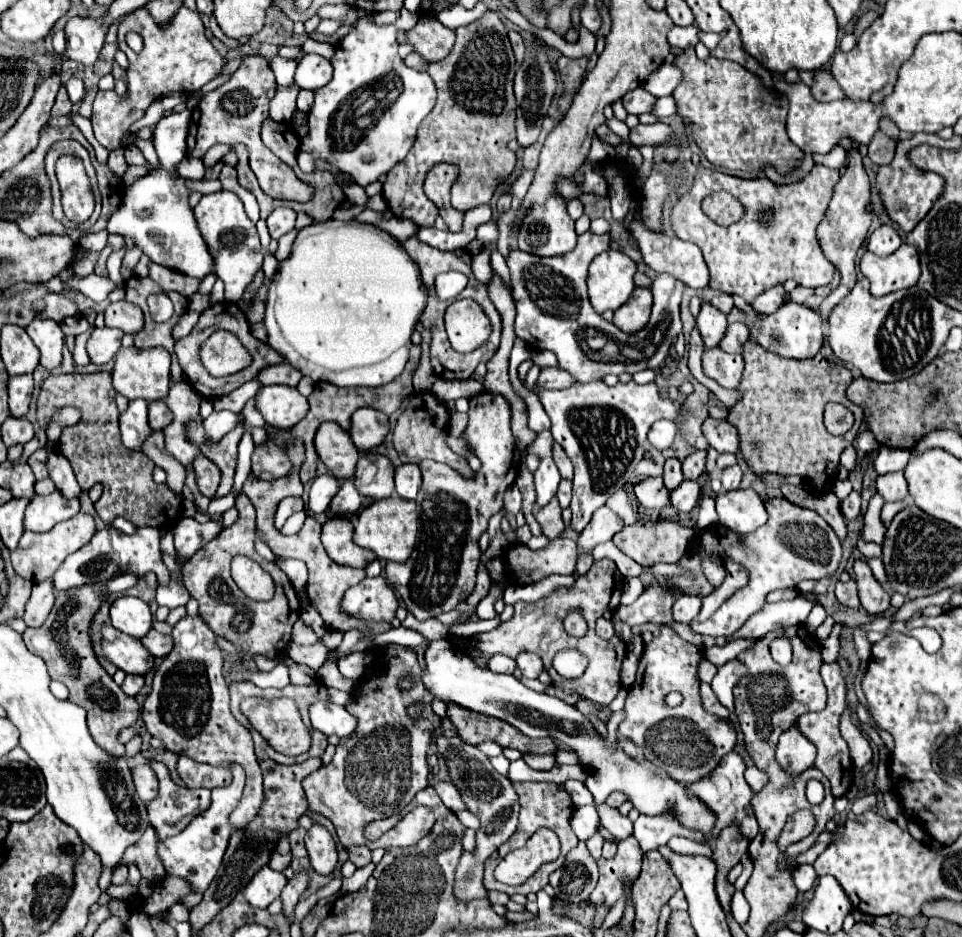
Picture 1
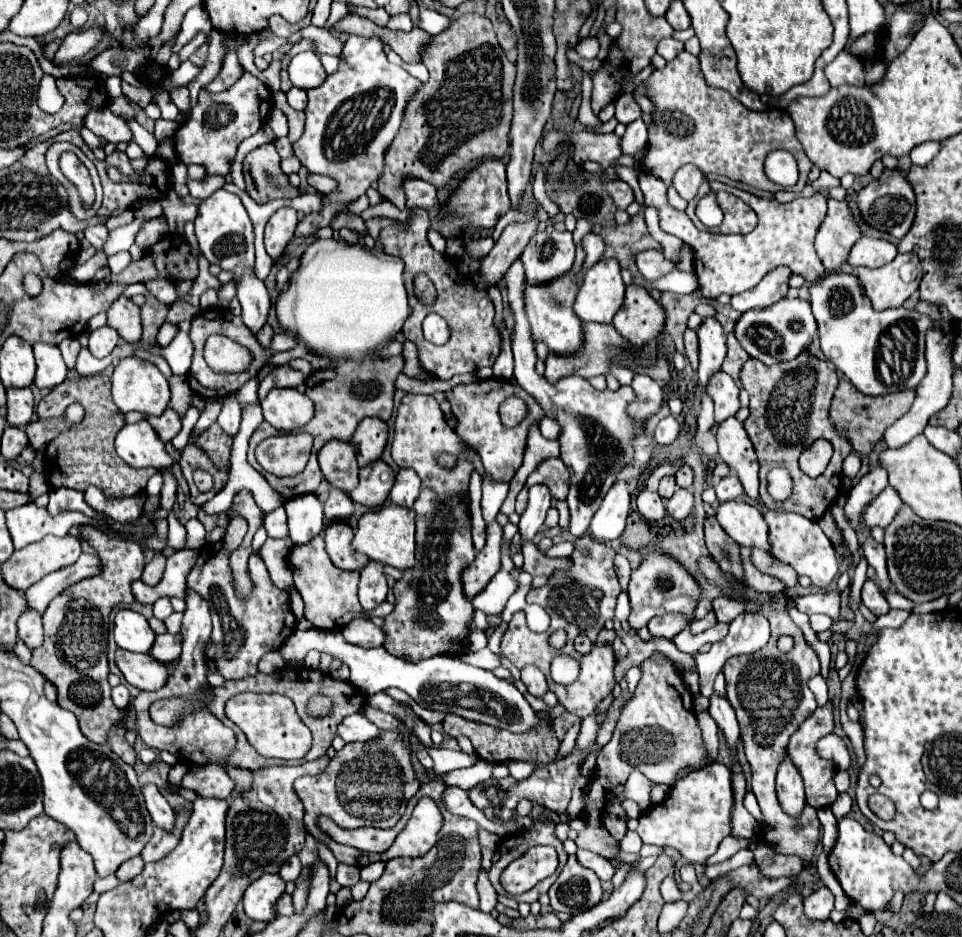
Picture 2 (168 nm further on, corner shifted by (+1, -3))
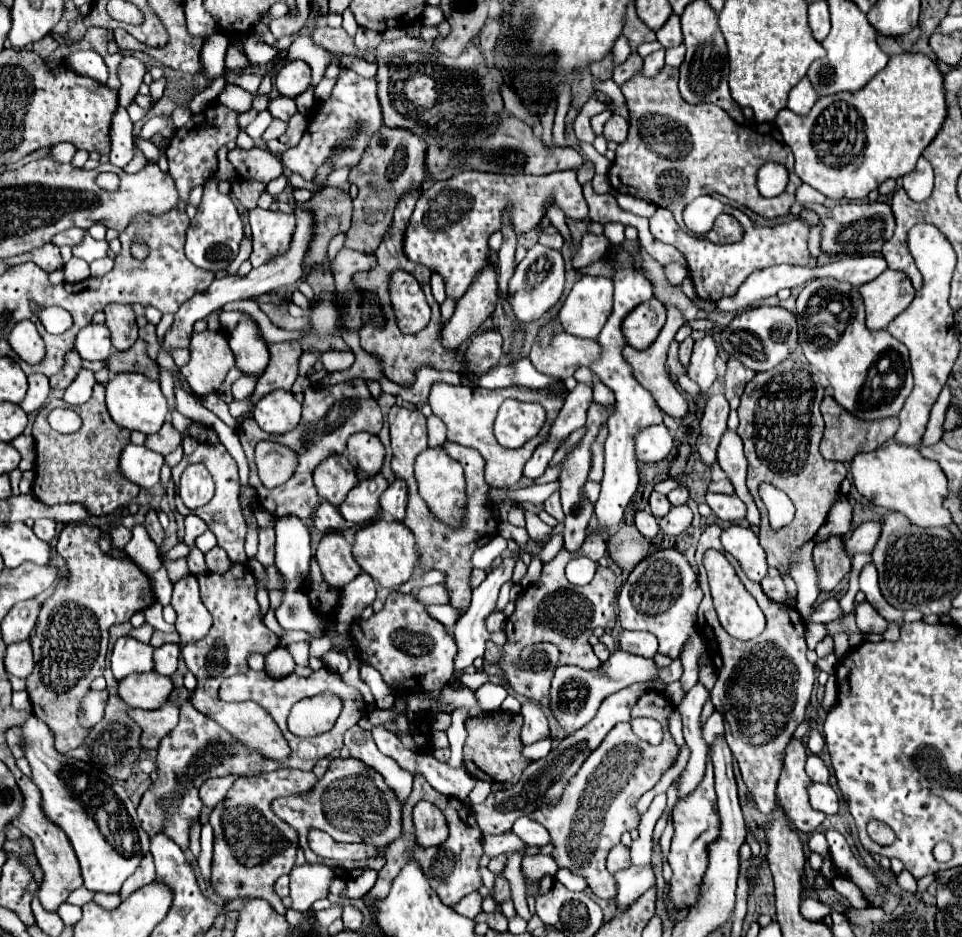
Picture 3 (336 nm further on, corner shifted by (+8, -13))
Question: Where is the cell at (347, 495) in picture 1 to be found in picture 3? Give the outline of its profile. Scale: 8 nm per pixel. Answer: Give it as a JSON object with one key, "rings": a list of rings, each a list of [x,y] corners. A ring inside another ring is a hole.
{"rings":[[[321,503],[313,515],[313,523],[321,533],[331,533],[331,531],[343,531],[347,527],[347,521],[339,513],[337,507],[331,503]]]}

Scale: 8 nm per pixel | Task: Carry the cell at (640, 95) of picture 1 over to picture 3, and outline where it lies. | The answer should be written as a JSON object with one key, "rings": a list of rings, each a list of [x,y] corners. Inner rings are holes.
{"rings":[[[613,113],[613,117],[605,123],[605,131],[603,135],[607,137],[607,141],[615,141],[615,143],[623,143],[627,139],[627,131],[629,131],[629,123],[625,117]]]}

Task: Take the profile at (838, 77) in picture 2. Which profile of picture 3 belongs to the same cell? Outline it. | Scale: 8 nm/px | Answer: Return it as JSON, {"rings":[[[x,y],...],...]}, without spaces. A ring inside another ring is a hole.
{"rings":[[[803,77],[801,83],[797,83],[791,89],[789,101],[787,101],[787,109],[795,111],[797,115],[807,115],[817,99],[819,99],[819,95],[817,95],[813,83],[809,81],[809,77]]]}

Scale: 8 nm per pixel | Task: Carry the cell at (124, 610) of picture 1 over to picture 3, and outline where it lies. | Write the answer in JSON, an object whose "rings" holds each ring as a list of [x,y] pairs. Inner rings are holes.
{"rings":[[[119,637],[111,653],[111,669],[117,681],[131,673],[147,673],[153,669],[153,647],[135,637]]]}

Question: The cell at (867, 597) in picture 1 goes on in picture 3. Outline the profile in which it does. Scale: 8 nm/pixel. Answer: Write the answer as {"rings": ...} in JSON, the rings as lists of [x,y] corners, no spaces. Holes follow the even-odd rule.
{"rings":[[[867,601],[855,607],[855,617],[857,617],[857,627],[863,633],[883,633],[887,629],[887,621]]]}

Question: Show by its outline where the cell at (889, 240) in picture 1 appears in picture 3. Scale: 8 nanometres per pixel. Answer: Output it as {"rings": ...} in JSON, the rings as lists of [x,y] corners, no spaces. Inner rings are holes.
{"rings":[[[875,255],[841,257],[821,267],[807,267],[807,281],[819,279],[819,277],[833,277],[837,281],[847,281],[853,287],[859,287],[863,283],[873,281],[885,269],[887,269],[887,263],[883,257],[875,257]]]}

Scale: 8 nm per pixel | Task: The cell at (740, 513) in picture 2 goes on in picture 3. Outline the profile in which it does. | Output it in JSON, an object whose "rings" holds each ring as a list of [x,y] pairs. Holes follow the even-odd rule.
{"rings":[[[729,523],[727,527],[723,527],[721,543],[723,549],[741,563],[751,581],[759,583],[763,577],[767,577],[769,565],[765,561],[765,551],[759,545],[759,537],[749,527]]]}

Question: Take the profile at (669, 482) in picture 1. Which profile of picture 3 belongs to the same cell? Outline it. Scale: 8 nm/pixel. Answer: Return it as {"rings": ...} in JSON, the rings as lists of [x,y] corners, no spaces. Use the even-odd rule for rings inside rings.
{"rings":[[[651,493],[651,497],[649,497],[649,507],[651,507],[651,513],[655,515],[655,517],[663,517],[663,515],[667,515],[669,513],[669,509],[671,509],[671,503],[667,501],[667,497],[665,495],[661,495],[661,493]]]}

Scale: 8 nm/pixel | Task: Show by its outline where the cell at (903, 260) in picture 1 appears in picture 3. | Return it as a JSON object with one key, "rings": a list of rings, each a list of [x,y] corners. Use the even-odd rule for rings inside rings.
{"rings":[[[887,269],[877,279],[859,287],[869,329],[885,329],[913,301],[915,289],[903,271]]]}

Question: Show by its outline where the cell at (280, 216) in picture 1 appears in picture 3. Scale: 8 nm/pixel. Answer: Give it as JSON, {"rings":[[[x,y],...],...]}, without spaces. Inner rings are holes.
{"rings":[[[255,207],[249,211],[249,223],[253,229],[253,251],[249,257],[253,267],[263,265],[273,255],[281,255],[289,249],[295,227],[293,215]]]}

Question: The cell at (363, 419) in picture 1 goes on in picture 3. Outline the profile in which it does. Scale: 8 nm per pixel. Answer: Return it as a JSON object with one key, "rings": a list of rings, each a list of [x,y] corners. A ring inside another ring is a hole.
{"rings":[[[371,433],[351,435],[347,441],[345,453],[357,465],[357,475],[361,479],[373,477],[381,471],[385,449],[383,449],[377,435],[371,435]]]}

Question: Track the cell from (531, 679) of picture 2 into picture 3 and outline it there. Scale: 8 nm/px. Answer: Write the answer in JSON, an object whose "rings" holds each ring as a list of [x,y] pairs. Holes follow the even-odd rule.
{"rings":[[[525,701],[521,707],[521,715],[525,717],[523,723],[523,731],[521,731],[521,739],[525,745],[531,745],[543,737],[549,735],[549,727],[547,727],[547,717],[543,715],[541,707],[533,701]]]}

